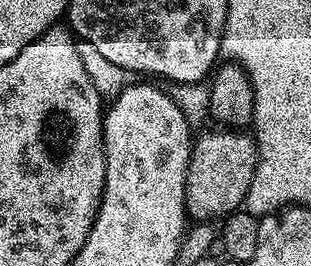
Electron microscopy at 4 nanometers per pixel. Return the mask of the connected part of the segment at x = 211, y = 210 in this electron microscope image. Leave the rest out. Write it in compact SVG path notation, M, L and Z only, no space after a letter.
M214 127L214 130L208 131L200 136L200 134L195 138L192 147L191 159L188 162L188 169L187 169L187 183L186 183L186 201L185 201L185 211L188 212L188 216L191 220L195 222L209 222L218 219L225 218L226 216L230 215L233 211L239 210L243 204L246 193L249 192L250 183L253 181L254 177L254 169L256 168L257 161L259 159L259 155L256 149L256 142L255 138L248 134L247 132L238 130L238 129L227 129L224 127Z

